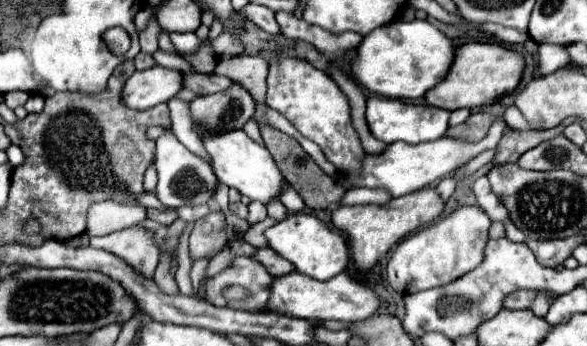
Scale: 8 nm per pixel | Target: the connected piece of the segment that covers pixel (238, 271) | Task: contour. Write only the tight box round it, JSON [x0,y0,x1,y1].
[204,257,274,313]

